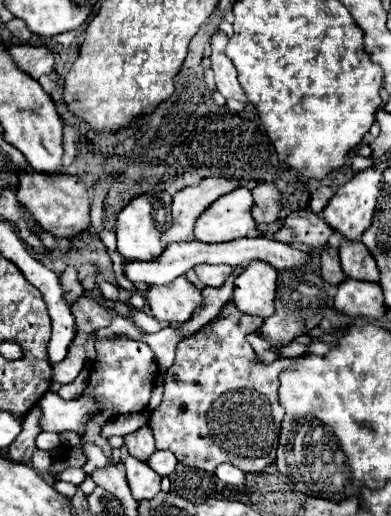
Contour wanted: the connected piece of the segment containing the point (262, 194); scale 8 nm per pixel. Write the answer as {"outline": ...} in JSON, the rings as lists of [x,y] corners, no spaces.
{"outline":[[[260,184],[252,190],[254,210],[252,214],[260,224],[272,224],[278,220],[282,210],[282,192],[274,184]]]}

